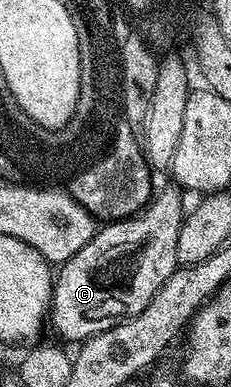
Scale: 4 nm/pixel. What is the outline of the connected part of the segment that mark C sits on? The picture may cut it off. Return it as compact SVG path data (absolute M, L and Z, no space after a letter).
M179 189L164 190L155 195L141 212L131 218L109 221L101 225L88 243L72 258L65 260L59 267L52 288L50 307L50 326L57 330L68 342L79 344L93 338L106 328L125 322L127 318L138 316L150 300L170 280L177 268L178 232L186 217L185 195Z

